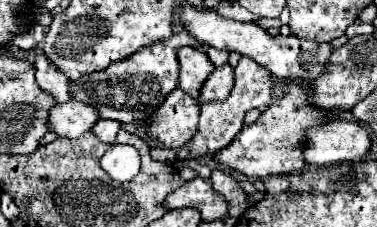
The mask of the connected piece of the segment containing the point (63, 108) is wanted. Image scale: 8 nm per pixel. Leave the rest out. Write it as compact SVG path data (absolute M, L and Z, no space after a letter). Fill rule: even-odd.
M78 100L56 104L52 108L52 114L48 116L50 130L64 138L80 138L84 132L92 132L98 120L98 108Z

